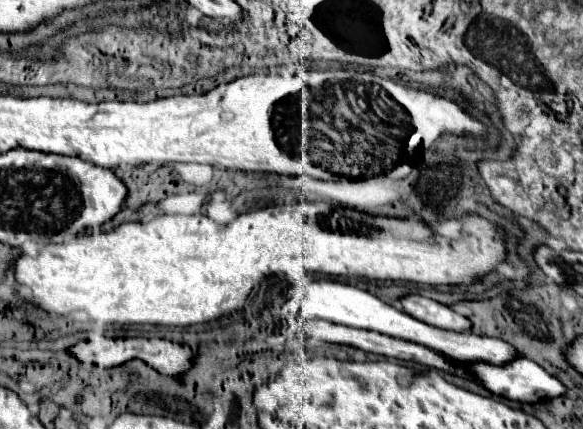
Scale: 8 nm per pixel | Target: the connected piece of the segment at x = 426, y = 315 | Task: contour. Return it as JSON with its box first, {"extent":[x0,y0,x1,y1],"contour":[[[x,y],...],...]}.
{"extent":[399,295,471,331],"contour":[[[403,295],[399,299],[401,307],[405,313],[413,315],[415,319],[421,319],[423,323],[429,323],[433,327],[441,327],[441,329],[449,329],[449,331],[469,331],[471,329],[471,321],[455,311],[451,311],[449,307],[421,297],[421,295]]]}

